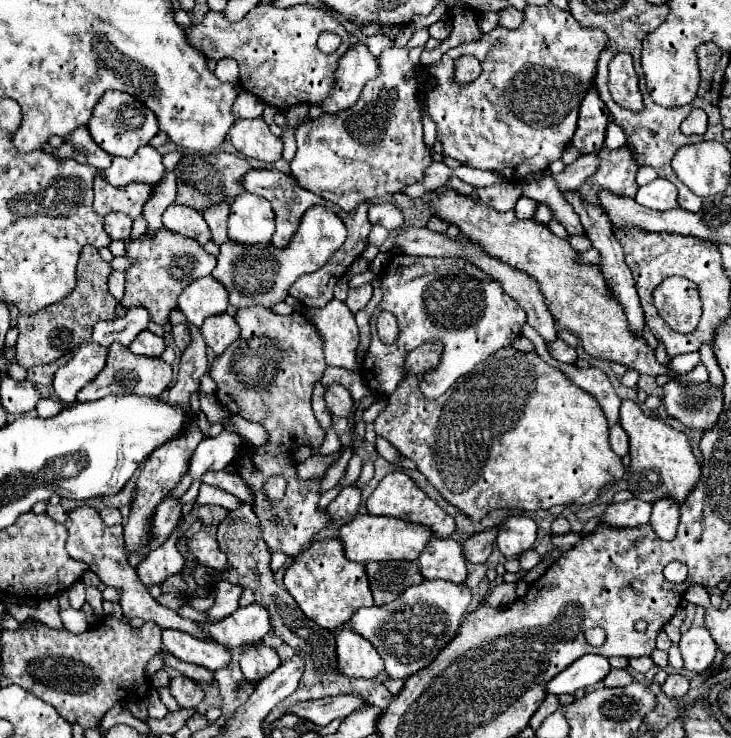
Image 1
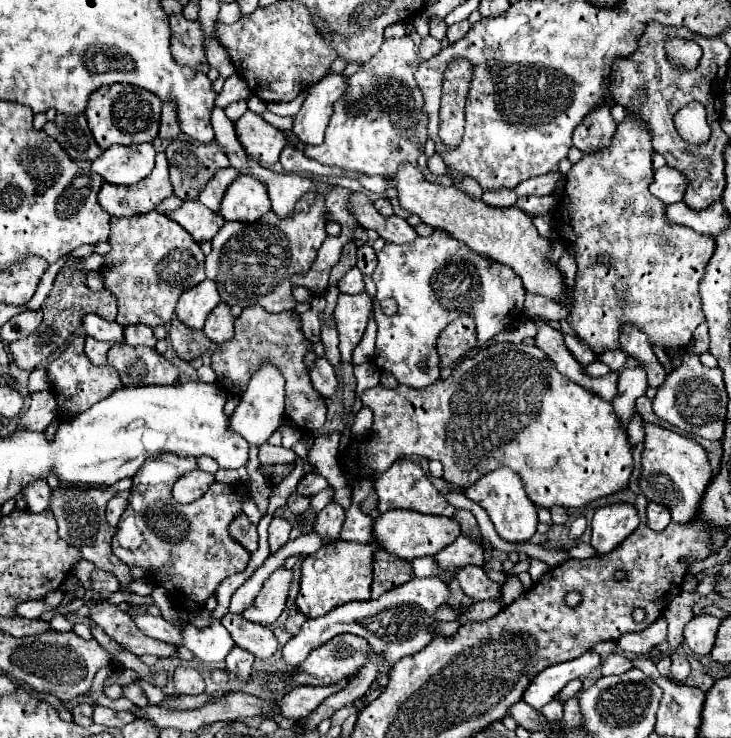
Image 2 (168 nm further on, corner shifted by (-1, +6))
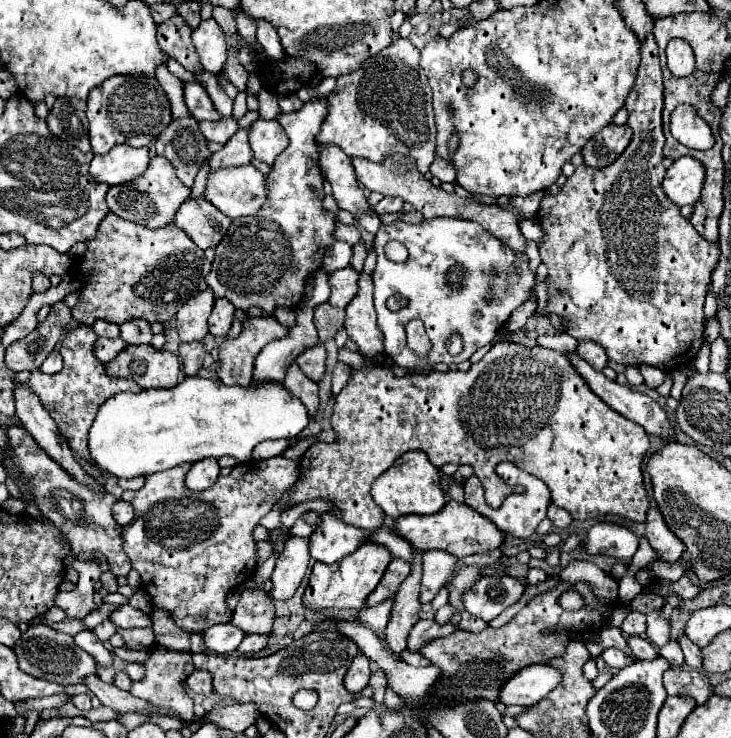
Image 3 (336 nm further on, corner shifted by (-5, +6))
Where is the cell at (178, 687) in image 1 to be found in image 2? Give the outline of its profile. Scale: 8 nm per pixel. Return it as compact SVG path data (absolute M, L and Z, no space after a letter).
M176 668L172 680L174 680L176 694L202 694L204 692L204 678L192 668Z

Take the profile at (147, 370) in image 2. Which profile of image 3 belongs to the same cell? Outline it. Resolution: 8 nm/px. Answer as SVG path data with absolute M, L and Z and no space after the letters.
M126 346L112 362L106 364L106 374L112 378L134 380L142 388L174 388L180 380L180 360L176 354L156 350L154 346Z

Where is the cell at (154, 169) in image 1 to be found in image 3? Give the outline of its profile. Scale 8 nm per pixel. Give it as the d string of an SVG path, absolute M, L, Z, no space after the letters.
M126 144L114 146L108 154L104 156L94 156L90 162L90 174L96 182L106 182L110 186L114 184L124 184L148 168L150 156L148 148L132 148Z

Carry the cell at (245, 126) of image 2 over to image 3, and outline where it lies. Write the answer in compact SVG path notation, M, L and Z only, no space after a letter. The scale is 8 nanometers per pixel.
M260 118L250 126L250 146L256 160L272 166L276 156L288 146L288 136L276 120Z

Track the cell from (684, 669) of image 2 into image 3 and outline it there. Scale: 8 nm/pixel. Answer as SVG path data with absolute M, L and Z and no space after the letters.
M670 640L668 644L664 644L660 648L660 654L672 664L672 666L684 666L684 654L682 654L682 648L676 640Z

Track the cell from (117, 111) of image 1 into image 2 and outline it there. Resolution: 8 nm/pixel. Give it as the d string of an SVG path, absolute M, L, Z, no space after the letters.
M112 84L92 92L84 114L94 140L98 142L102 150L106 150L114 144L132 146L132 144L152 142L158 134L160 108L162 108L162 102L152 92L142 90L138 86L130 86L130 84Z

